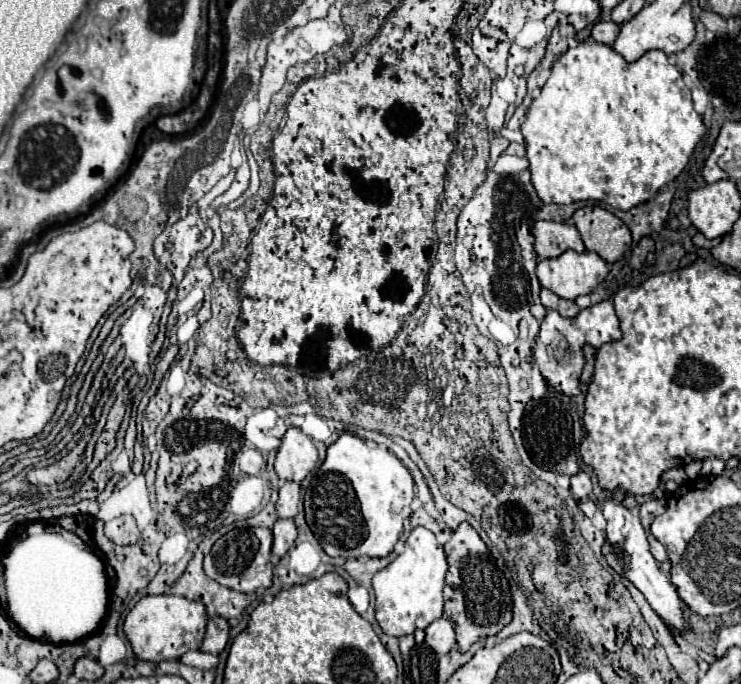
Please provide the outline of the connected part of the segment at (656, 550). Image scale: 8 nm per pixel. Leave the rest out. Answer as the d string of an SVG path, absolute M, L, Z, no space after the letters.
M648 533L648 543L650 543L650 551L652 551L654 559L664 561L664 559L666 559L666 549L664 549L664 545L662 545L658 539L654 539L652 533Z

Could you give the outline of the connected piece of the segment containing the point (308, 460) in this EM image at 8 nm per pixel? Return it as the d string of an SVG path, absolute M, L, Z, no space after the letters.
M290 427L282 437L282 445L278 449L274 469L282 481L300 483L316 465L318 451L308 435L304 435L298 427Z

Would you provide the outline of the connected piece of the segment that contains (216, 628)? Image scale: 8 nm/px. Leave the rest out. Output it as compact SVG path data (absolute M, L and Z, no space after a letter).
M210 617L206 625L206 637L200 649L212 655L220 655L228 643L228 631L230 631L230 625L226 619Z

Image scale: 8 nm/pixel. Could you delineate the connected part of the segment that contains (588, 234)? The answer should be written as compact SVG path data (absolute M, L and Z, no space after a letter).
M586 205L572 215L586 251L598 253L604 261L616 263L630 247L630 229L600 205Z

